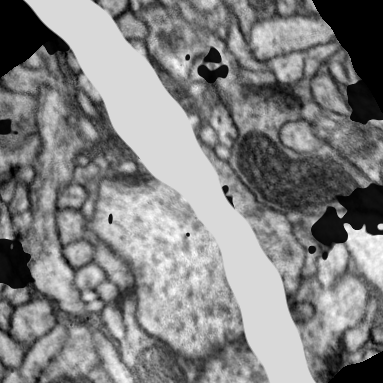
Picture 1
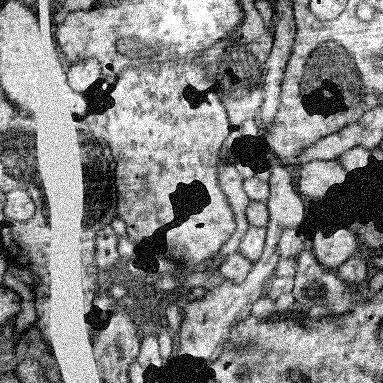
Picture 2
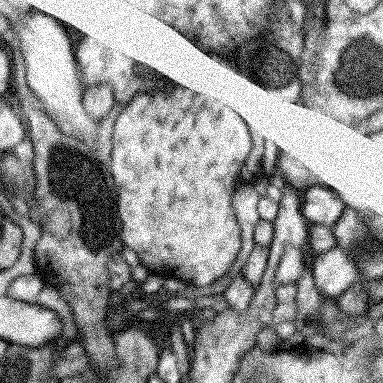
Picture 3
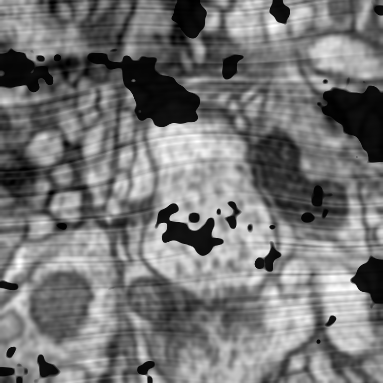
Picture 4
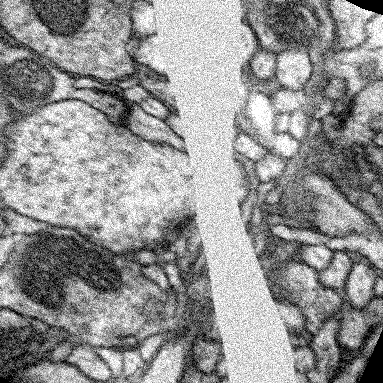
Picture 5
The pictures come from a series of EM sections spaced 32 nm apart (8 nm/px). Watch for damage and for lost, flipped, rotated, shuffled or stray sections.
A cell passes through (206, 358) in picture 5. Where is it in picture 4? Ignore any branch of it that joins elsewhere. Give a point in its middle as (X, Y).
(299, 18)

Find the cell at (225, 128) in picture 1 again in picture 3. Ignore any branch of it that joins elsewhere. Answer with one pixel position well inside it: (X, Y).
(120, 270)

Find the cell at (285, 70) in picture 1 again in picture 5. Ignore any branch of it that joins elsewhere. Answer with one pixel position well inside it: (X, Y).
(134, 360)

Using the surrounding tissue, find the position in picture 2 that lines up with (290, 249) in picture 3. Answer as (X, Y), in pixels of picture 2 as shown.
(287, 227)

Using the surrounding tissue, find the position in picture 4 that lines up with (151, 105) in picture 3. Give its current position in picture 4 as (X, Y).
(242, 281)

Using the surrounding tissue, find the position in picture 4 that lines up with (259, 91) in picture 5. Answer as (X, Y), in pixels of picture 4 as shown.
(82, 160)

